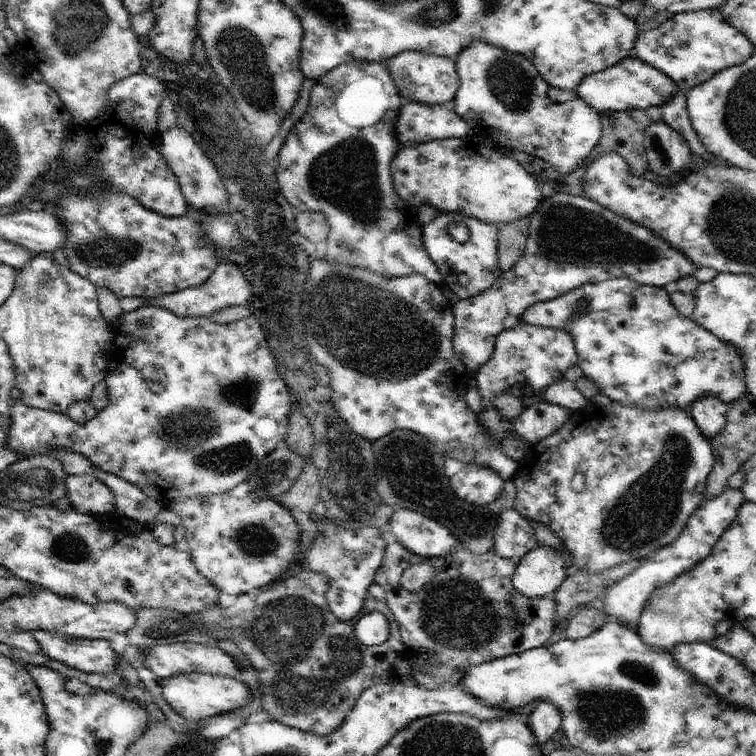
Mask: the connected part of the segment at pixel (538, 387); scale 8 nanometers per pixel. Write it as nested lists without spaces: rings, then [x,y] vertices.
[[[520,322],[497,336],[492,356],[474,374],[473,384],[485,402],[492,402],[498,395],[521,399],[543,396],[554,380],[564,378],[566,370],[577,362],[574,341],[566,331]]]

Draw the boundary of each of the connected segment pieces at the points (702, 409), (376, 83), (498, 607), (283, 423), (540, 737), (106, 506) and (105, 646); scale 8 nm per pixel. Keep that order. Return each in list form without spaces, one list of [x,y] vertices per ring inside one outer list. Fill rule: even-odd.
[[[706,396],[695,400],[689,411],[701,433],[710,440],[723,431],[728,409],[729,404],[722,402],[718,397]]]
[[[353,60],[346,64],[334,67],[327,72],[322,78],[317,79],[316,84],[310,91],[310,100],[308,108],[292,128],[284,139],[279,153],[277,154],[277,181],[280,185],[282,194],[285,199],[298,211],[316,211],[323,212],[327,216],[331,231],[327,236],[326,242],[322,245],[321,253],[328,262],[340,262],[346,266],[362,267],[368,271],[384,275],[387,279],[394,279],[406,276],[416,272],[426,276],[430,282],[437,286],[444,282],[442,273],[436,268],[436,265],[430,260],[423,243],[422,226],[418,222],[417,208],[411,207],[401,196],[394,190],[393,174],[391,172],[390,163],[394,155],[400,151],[402,145],[397,141],[397,133],[395,132],[395,124],[398,120],[399,112],[404,104],[410,100],[404,98],[397,89],[391,72],[387,69],[386,63],[373,63],[368,61]]]
[[[398,541],[390,543],[386,547],[381,567],[376,571],[373,582],[385,590],[388,606],[398,621],[401,639],[408,656],[416,658],[416,653],[422,653],[423,649],[432,652],[431,656],[435,664],[426,665],[425,669],[416,669],[413,672],[414,682],[424,688],[436,689],[440,686],[459,684],[459,680],[470,667],[541,647],[554,634],[554,628],[558,626],[555,621],[557,618],[556,601],[552,596],[529,599],[515,590],[511,580],[516,560],[500,557],[494,550],[477,555],[462,548],[447,557],[432,559],[430,564],[437,566],[434,580],[418,592],[410,592],[402,586],[401,576],[410,565],[422,562],[424,559],[421,556],[410,552]],[[513,613],[517,621],[510,618]]]
[[[146,305],[132,312],[122,313],[119,322],[112,330],[113,349],[107,356],[107,375],[105,378],[109,403],[106,408],[85,425],[75,423],[67,414],[27,407],[19,400],[12,403],[9,422],[9,447],[22,459],[37,457],[38,455],[52,455],[60,449],[85,456],[95,466],[105,473],[122,477],[122,480],[136,485],[146,496],[152,497],[160,506],[166,508],[172,501],[183,501],[190,497],[227,494],[232,488],[246,481],[258,468],[266,456],[282,445],[287,435],[289,412],[291,411],[291,396],[286,383],[278,375],[276,359],[270,354],[266,336],[254,318],[239,320],[230,324],[218,324],[212,317],[181,317],[171,310],[158,305]]]
[[[542,701],[537,708],[529,714],[526,723],[531,728],[532,735],[538,744],[544,746],[554,732],[560,730],[563,718],[557,706],[549,701]]]
[[[91,474],[67,475],[66,498],[72,509],[85,515],[105,515],[117,510],[112,490]]]
[[[34,631],[32,636],[38,641],[44,652],[68,666],[77,668],[87,673],[100,673],[101,675],[114,673],[120,655],[112,649],[109,639],[83,639],[67,636],[54,635],[46,631]]]

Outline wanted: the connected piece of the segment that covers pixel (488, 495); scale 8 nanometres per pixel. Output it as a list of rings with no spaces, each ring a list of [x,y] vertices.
[[[476,462],[466,463],[450,483],[459,499],[479,507],[492,504],[501,495],[503,487],[502,477],[497,472]]]

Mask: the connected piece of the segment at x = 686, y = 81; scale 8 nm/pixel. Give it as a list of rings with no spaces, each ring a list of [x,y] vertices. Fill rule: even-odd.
[[[720,9],[683,12],[668,17],[666,22],[651,31],[639,31],[630,57],[638,57],[651,67],[662,71],[680,91],[689,91],[710,80],[724,69],[742,64],[752,54],[752,43],[741,32],[735,30],[722,16]]]

